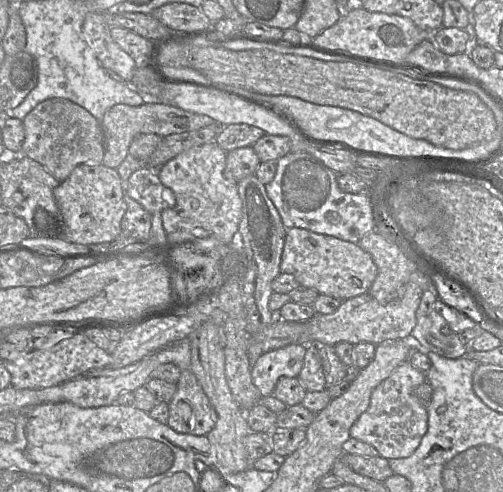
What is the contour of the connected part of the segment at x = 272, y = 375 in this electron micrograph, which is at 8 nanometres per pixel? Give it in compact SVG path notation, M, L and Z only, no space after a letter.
M295 343L259 356L251 366L251 377L260 396L271 396L281 377L298 377L305 354L306 345Z

